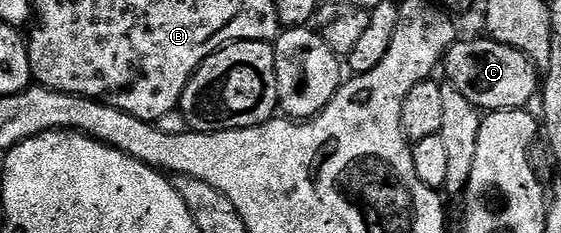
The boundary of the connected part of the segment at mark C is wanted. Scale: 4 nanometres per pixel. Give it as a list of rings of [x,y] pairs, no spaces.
[[[490,37],[483,39],[460,38],[447,51],[447,58],[441,64],[446,82],[452,83],[459,93],[480,112],[517,111],[530,108],[541,91],[540,68],[525,53],[509,45],[501,45]]]

